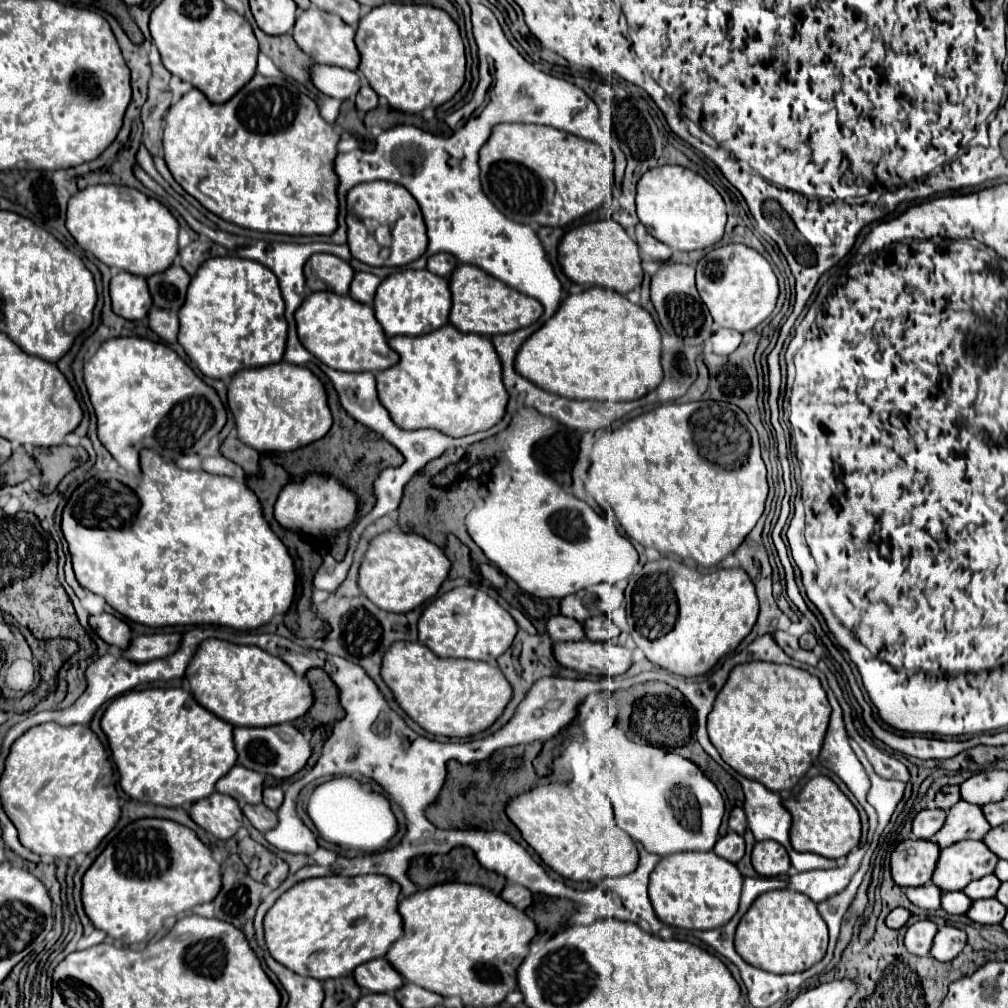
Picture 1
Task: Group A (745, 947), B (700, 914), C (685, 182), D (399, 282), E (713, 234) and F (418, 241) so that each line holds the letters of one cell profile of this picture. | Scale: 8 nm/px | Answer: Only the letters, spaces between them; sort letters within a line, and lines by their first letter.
A
B
C E
D
F

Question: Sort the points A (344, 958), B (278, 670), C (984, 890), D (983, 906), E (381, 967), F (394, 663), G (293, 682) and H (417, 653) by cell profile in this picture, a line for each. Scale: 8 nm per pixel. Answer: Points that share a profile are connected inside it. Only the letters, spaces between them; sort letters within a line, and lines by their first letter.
A
B G
C
D
E
F H

